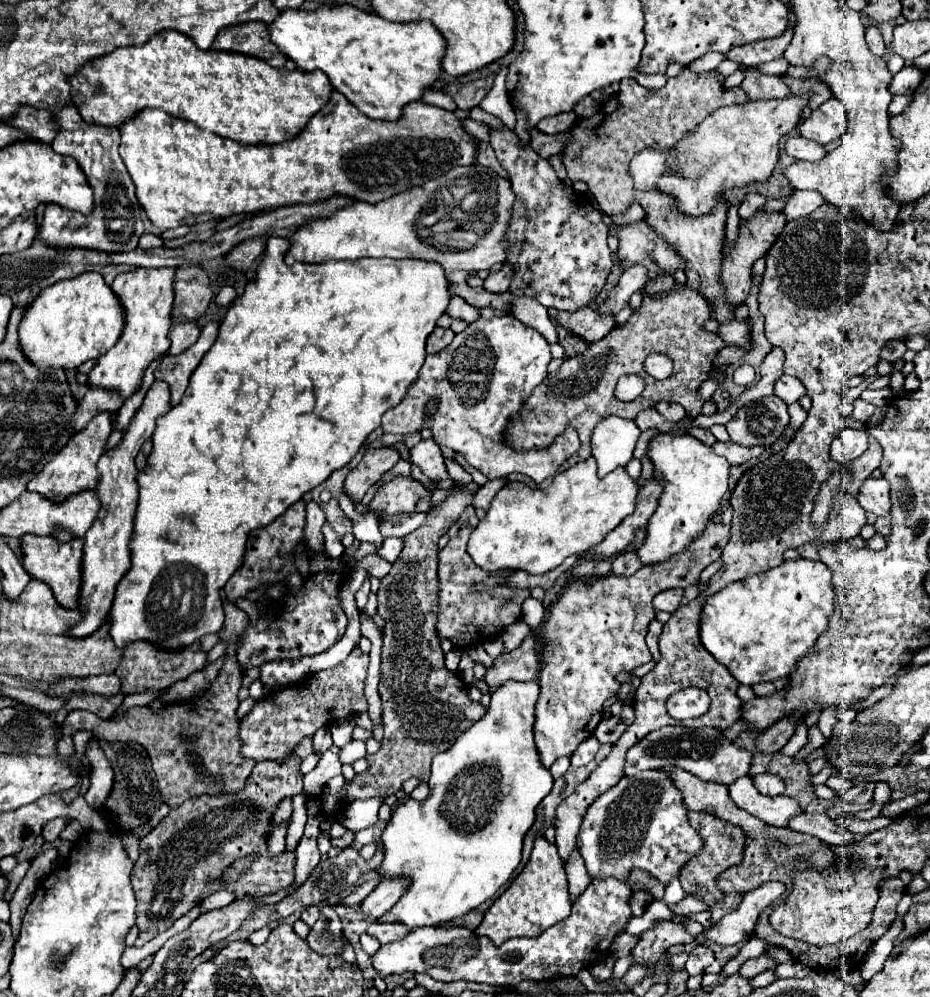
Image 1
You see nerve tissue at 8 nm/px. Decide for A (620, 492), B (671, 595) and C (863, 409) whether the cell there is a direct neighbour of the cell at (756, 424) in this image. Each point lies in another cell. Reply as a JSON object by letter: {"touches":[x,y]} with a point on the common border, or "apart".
{"A":"apart","B":"apart","C":"apart"}

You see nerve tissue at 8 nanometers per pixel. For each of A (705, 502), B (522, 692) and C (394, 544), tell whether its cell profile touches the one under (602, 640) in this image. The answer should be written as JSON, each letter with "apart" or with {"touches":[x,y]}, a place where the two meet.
{"A":{"touches":[683,549]},"B":{"touches":[533,731]},"C":"apart"}

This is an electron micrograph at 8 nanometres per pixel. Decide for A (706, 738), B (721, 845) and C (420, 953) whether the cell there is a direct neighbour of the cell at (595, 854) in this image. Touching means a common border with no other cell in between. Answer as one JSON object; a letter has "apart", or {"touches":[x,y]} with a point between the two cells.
{"A":{"touches":[642,770]},"B":{"touches":[699,836]},"C":{"touches":[615,879]}}

